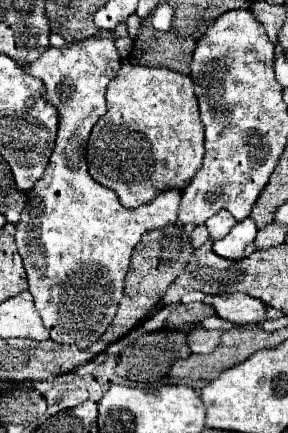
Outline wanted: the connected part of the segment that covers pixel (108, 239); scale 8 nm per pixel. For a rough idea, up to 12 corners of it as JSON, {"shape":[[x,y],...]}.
{"shape":[[88,37],[20,63],[60,125],[16,245],[50,339],[88,349],[132,249],[182,193],[138,209],[84,151],[120,69]]}

